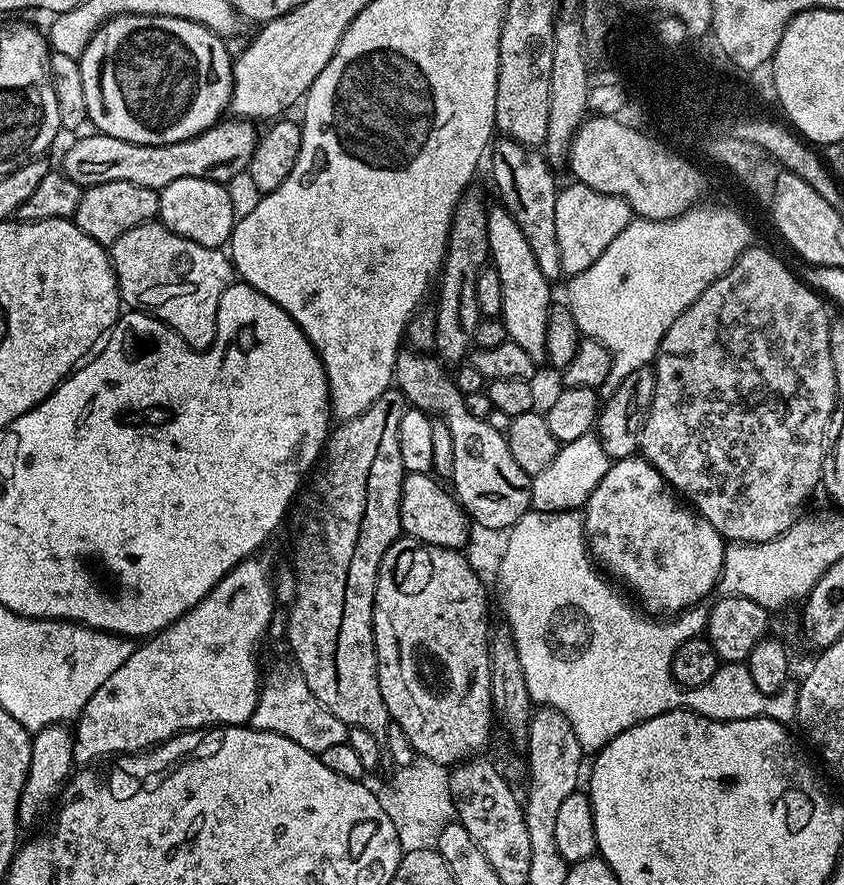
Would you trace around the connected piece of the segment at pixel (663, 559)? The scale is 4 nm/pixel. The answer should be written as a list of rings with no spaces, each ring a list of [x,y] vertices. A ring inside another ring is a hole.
[[[639,454],[627,456],[625,460],[609,463],[602,482],[598,482],[598,486],[594,486],[590,498],[584,503],[582,519],[584,522],[584,537],[588,539],[588,550],[592,553],[593,560],[613,581],[623,585],[634,597],[635,603],[649,614],[675,614],[684,611],[686,608],[697,607],[721,583],[724,574],[724,549],[726,547],[724,537],[720,536],[718,530],[714,530],[714,526],[710,526],[710,522],[706,522],[706,518],[701,516],[695,508],[685,503],[674,491],[672,485],[664,481],[662,474],[658,474],[655,466]]]

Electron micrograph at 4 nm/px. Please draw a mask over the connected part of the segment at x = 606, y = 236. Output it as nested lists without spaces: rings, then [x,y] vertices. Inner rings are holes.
[[[572,182],[569,188],[561,187],[556,194],[554,227],[558,233],[558,254],[562,258],[561,273],[574,277],[582,270],[590,270],[602,253],[634,218],[632,207],[614,194],[602,194],[590,186]]]

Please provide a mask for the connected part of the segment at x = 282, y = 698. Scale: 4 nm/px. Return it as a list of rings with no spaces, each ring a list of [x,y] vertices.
[[[294,666],[278,668],[265,675],[260,698],[248,724],[249,727],[263,732],[282,734],[316,755],[328,747],[347,743],[349,729],[349,725],[334,717],[334,714],[326,710],[322,702],[310,692],[306,680]]]

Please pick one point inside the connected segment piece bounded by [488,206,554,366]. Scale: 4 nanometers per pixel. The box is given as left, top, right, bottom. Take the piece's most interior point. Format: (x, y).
(527, 298)

